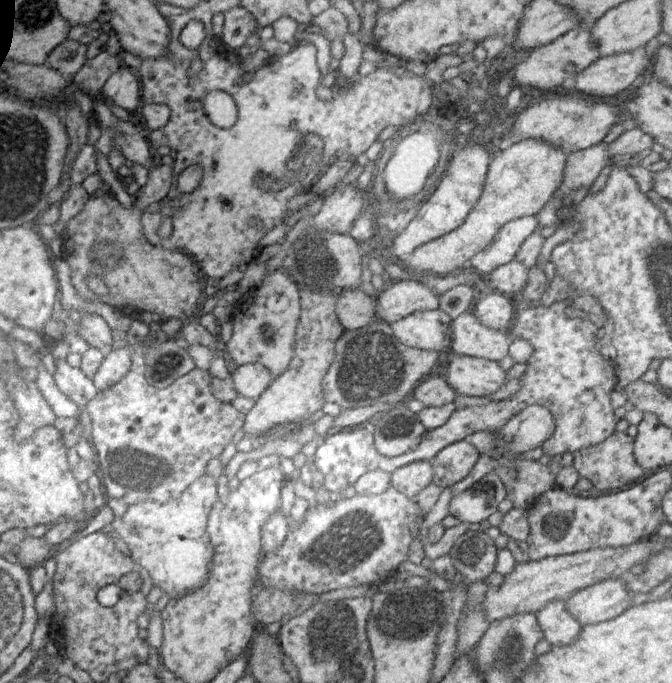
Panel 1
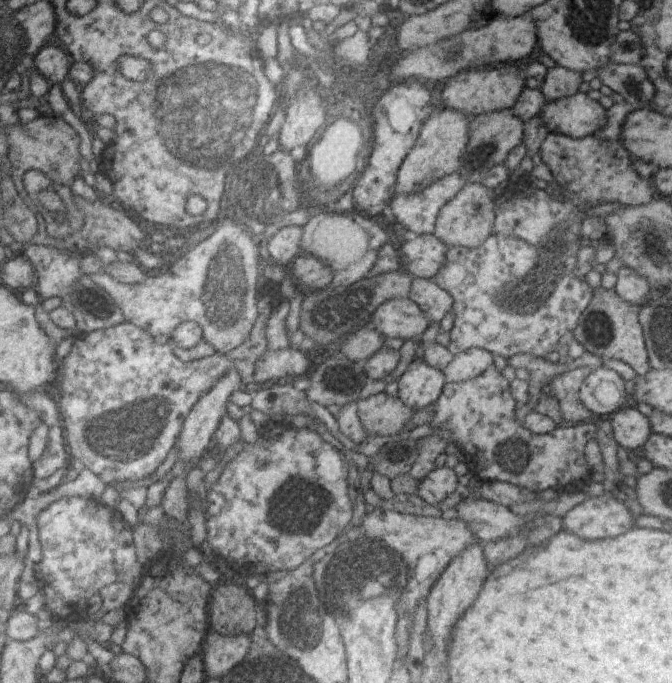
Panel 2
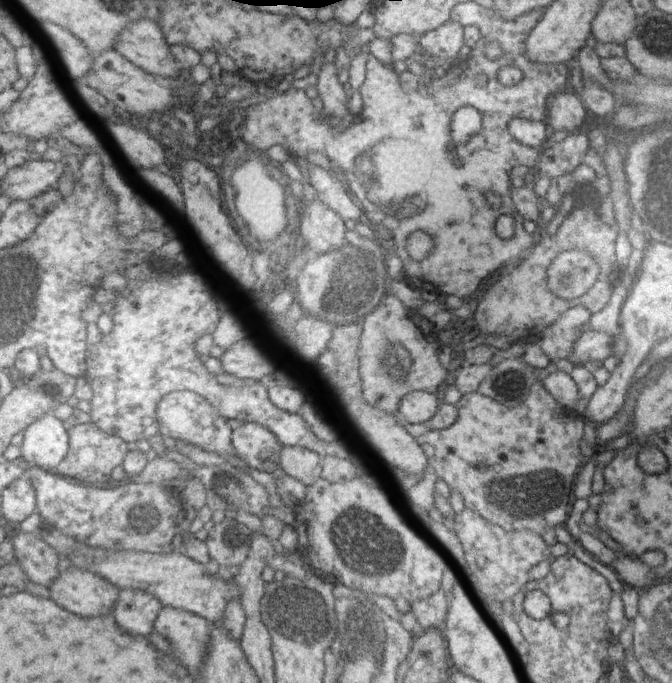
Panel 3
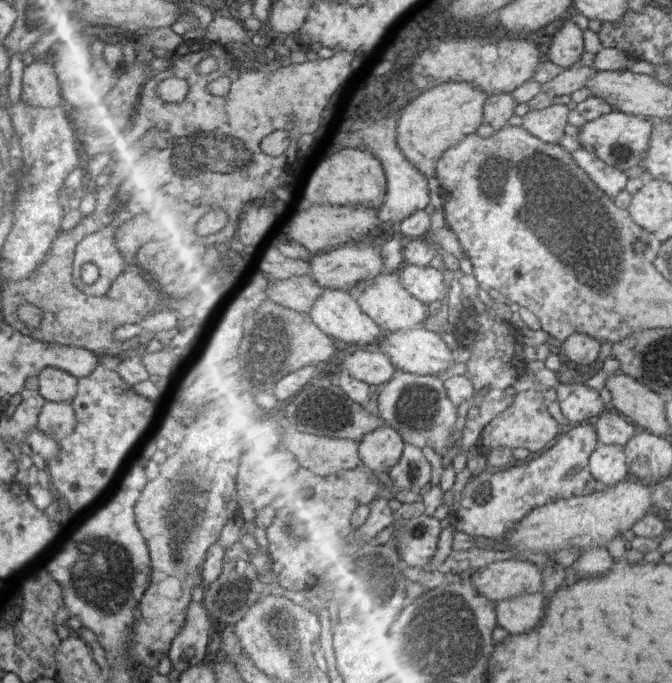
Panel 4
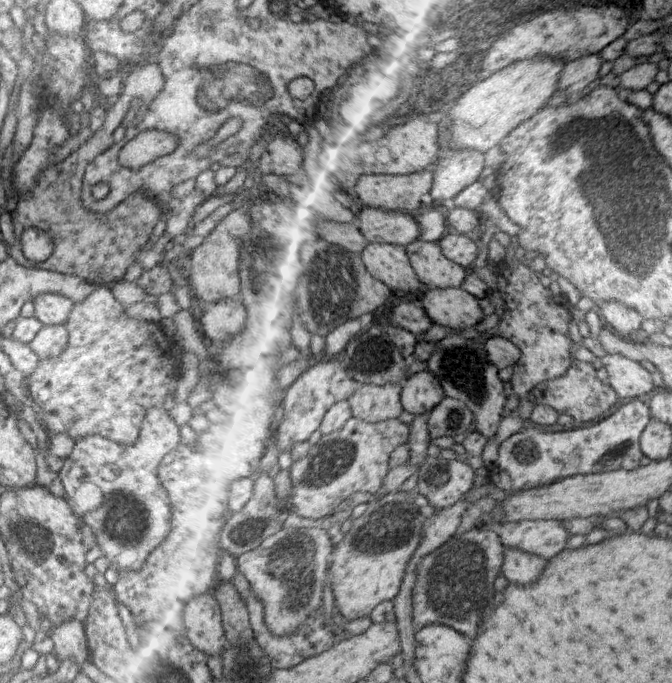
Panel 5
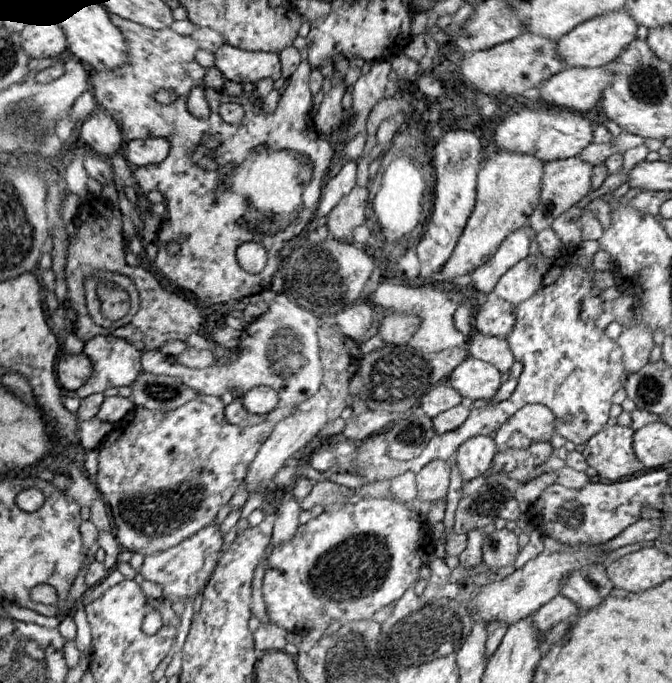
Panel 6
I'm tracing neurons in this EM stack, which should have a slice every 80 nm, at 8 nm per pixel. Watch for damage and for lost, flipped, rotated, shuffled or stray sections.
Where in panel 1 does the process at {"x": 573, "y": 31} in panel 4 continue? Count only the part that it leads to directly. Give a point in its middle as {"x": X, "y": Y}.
{"x": 669, "y": 65}

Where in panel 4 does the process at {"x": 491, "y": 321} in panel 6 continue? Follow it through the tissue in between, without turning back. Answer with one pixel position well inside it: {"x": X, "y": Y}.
{"x": 426, "y": 284}

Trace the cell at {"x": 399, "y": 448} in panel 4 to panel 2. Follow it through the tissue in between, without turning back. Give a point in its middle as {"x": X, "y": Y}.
{"x": 421, "y": 386}

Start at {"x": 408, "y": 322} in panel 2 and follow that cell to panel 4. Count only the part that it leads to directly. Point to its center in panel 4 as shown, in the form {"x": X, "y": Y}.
{"x": 421, "y": 351}

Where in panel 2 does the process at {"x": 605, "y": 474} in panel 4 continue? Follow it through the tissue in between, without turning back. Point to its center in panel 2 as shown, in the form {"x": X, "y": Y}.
{"x": 632, "y": 430}

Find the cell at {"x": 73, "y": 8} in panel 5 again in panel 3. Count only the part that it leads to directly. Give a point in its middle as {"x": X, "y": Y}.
{"x": 567, "y": 113}

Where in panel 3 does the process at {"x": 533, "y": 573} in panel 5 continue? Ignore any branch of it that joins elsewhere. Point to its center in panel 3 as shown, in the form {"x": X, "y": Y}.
{"x": 134, "y": 610}

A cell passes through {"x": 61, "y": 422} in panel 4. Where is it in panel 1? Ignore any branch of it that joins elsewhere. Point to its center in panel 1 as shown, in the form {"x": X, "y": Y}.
{"x": 116, "y": 364}

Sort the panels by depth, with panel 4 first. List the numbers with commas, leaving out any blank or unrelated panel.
4, 5, 1, 3, 6, 2

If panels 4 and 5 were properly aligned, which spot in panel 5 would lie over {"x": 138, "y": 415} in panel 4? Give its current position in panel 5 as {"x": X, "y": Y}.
{"x": 135, "y": 340}

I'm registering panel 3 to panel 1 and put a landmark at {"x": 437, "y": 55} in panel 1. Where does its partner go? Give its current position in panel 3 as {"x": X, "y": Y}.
{"x": 240, "y": 74}

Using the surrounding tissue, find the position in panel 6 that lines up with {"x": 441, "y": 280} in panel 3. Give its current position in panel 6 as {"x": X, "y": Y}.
{"x": 234, "y": 289}

